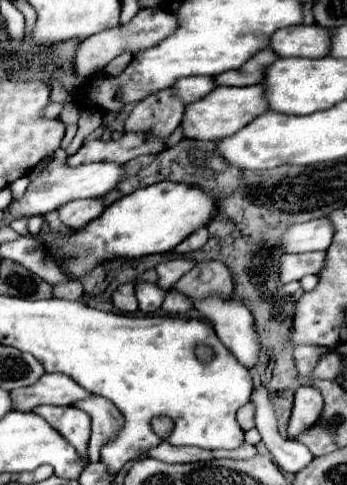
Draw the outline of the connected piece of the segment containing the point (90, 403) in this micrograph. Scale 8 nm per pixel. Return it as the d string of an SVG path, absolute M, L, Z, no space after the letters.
M91 395L91 397L85 397L81 401L75 401L73 407L85 411L93 421L93 431L91 431L91 441L89 441L89 461L97 463L99 449L121 427L121 423L123 423L121 415L117 413L117 407L101 395Z

